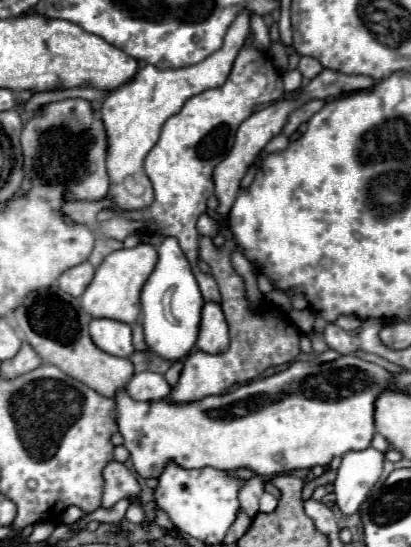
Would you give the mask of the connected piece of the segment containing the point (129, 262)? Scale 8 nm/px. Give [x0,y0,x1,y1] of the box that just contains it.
[81,244,157,324]

